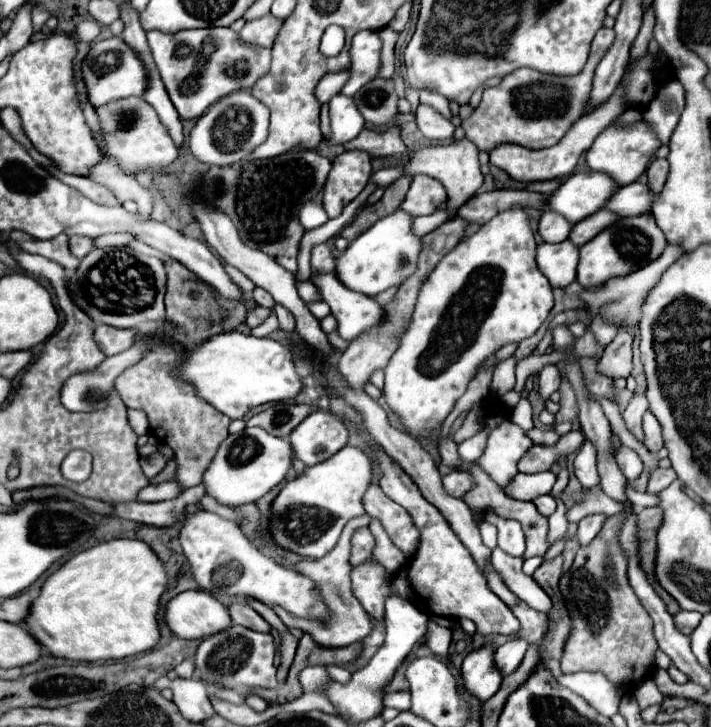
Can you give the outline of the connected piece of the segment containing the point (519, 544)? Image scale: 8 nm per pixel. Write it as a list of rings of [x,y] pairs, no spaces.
[[[494,511],[484,513],[484,519],[492,525],[496,525],[498,529],[498,547],[504,549],[508,555],[512,557],[520,557],[524,559],[524,533],[522,527],[517,521],[506,521],[502,517],[498,517]]]

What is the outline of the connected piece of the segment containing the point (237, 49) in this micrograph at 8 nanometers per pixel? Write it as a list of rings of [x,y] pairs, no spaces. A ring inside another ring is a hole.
[[[212,27],[186,29],[176,33],[162,33],[162,31],[146,33],[148,47],[160,71],[162,83],[182,119],[200,117],[220,97],[240,89],[250,89],[262,75],[268,73],[270,49],[242,43],[240,39],[236,39],[236,33],[230,31],[228,27],[214,27],[214,29],[222,33],[222,37],[214,41],[212,41]],[[210,47],[214,47],[214,51],[210,51]]]

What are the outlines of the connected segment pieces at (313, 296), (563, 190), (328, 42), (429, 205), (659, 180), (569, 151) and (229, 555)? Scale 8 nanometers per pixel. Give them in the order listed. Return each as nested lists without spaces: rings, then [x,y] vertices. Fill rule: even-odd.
[[[304,281],[304,283],[296,283],[300,297],[308,303],[308,301],[322,301],[322,295],[318,291],[318,287],[312,281]]]
[[[574,173],[552,193],[550,209],[570,219],[570,223],[578,223],[588,215],[604,209],[616,189],[616,181],[606,173]]]
[[[328,27],[322,35],[320,53],[324,57],[336,57],[344,49],[344,29],[342,27]]]
[[[416,175],[410,191],[406,193],[400,209],[418,217],[418,215],[432,215],[440,203],[446,201],[446,189],[440,181],[430,175]]]
[[[654,159],[646,171],[648,175],[648,185],[652,187],[652,191],[662,191],[666,177],[668,177],[668,161],[666,159]]]
[[[624,81],[618,85],[618,89],[612,93],[612,97],[598,107],[598,111],[592,111],[590,115],[584,115],[580,117],[572,129],[564,135],[564,139],[560,143],[556,143],[554,147],[548,147],[548,149],[526,149],[526,147],[520,147],[520,145],[514,145],[514,143],[502,143],[498,147],[494,147],[490,151],[490,163],[504,169],[512,179],[516,181],[522,181],[522,183],[530,183],[530,181],[548,181],[548,179],[560,179],[560,177],[568,177],[580,155],[584,151],[588,151],[588,147],[592,147],[594,139],[614,121],[618,119],[628,107],[624,107]]]
[[[202,509],[196,513],[184,513],[180,523],[180,543],[200,589],[212,591],[214,595],[256,597],[266,605],[282,605],[286,611],[298,617],[320,619],[320,615],[324,615],[324,607],[320,607],[320,599],[316,599],[316,587],[312,587],[308,579],[296,575],[296,571],[264,557],[234,521]],[[222,581],[236,583],[224,585]]]

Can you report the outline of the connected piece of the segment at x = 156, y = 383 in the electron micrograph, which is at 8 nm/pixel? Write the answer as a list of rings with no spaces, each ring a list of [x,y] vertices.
[[[164,321],[152,333],[138,333],[134,341],[154,343],[148,347],[144,357],[134,367],[126,369],[116,379],[116,391],[128,409],[140,409],[148,415],[150,431],[158,435],[160,441],[174,451],[174,457],[178,461],[176,481],[184,489],[194,487],[202,481],[202,475],[214,459],[218,445],[226,439],[230,419],[224,413],[216,411],[202,397],[198,397],[196,389],[190,383],[174,377],[174,371],[180,367],[180,363],[184,363],[196,349],[196,345],[188,339],[188,335],[182,329]]]

